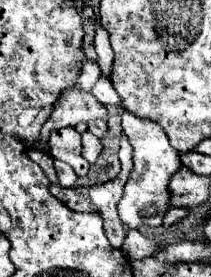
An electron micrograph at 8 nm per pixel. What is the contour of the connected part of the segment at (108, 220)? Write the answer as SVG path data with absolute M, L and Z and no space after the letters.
M126 134L120 136L120 162L122 162L122 170L120 174L110 180L110 182L104 182L104 184L98 184L98 186L74 186L74 188L62 188L60 184L52 184L50 186L50 192L62 200L70 210L76 210L76 212L94 212L94 214L100 214L100 218L104 220L104 232L112 244L112 248L122 248L124 240L126 240L126 230L122 228L120 224L120 218L118 218L118 212L116 212L116 204L120 200L120 192L128 180L128 174L132 170L132 146L128 144L128 138Z

